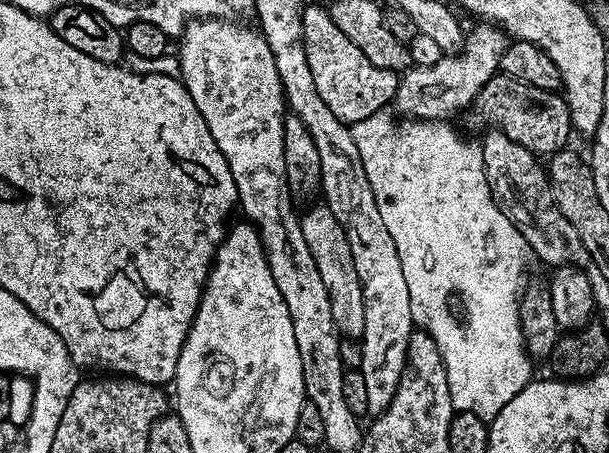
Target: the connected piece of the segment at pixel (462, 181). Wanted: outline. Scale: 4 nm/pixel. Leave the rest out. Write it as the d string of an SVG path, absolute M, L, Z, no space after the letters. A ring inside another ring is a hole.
M378 110L368 120L353 123L351 136L364 163L364 176L372 184L376 208L380 208L380 217L388 227L392 244L396 244L396 252L400 252L400 268L404 268L415 327L427 330L441 345L448 392L455 411L472 412L489 420L532 380L532 359L526 353L520 326L520 303L528 285L527 245L509 214L500 212L494 203L486 183L482 148L477 141L465 142L442 120L406 120L403 126L397 126L395 115L391 114ZM453 294L462 297L466 309L463 330L457 316L450 311Z

